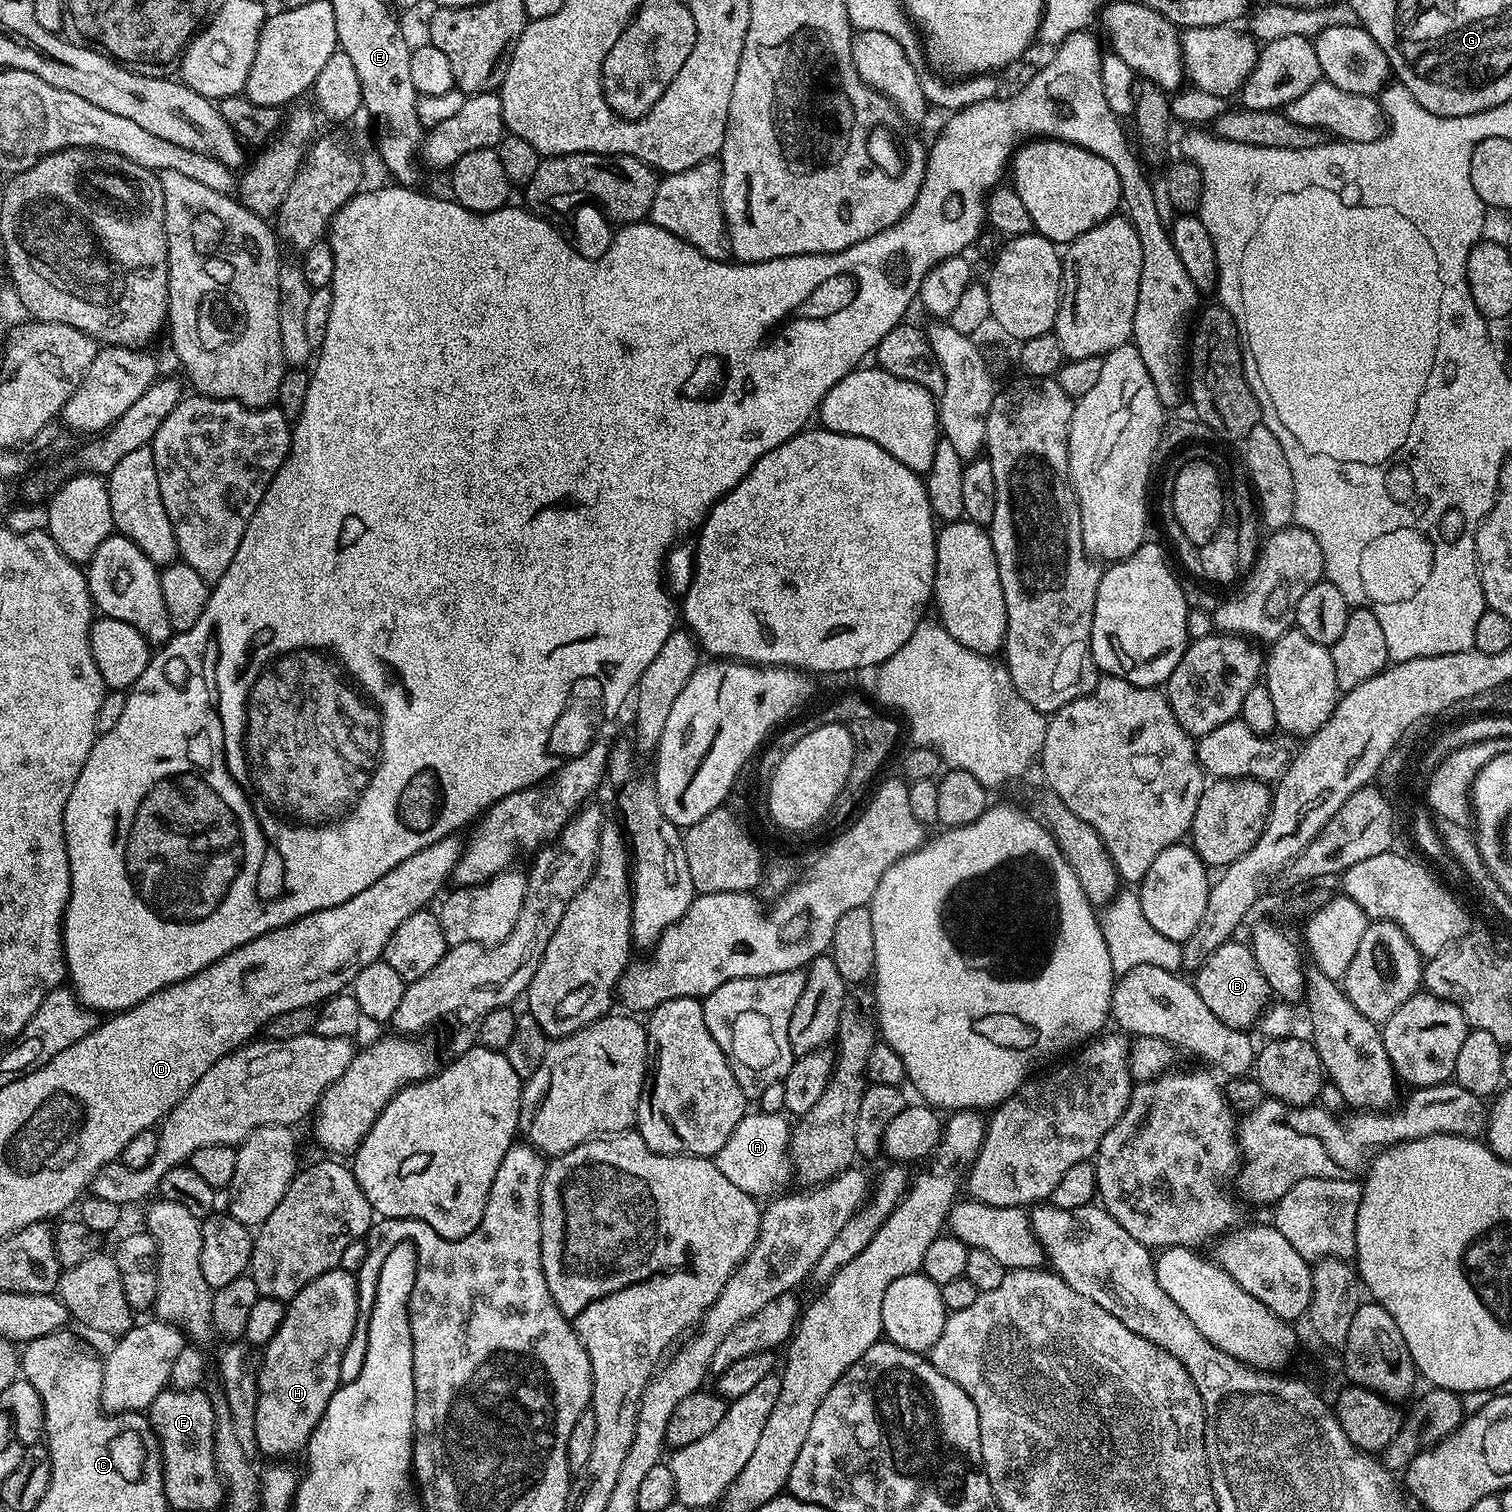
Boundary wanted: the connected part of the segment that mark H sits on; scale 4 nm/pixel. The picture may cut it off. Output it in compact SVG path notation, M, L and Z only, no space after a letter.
M340 1267L331 1268L326 1274L314 1278L314 1282L310 1282L305 1288L298 1290L296 1297L287 1301L284 1317L282 1318L282 1326L278 1326L274 1338L270 1338L270 1342L263 1345L264 1361L261 1362L260 1368L258 1367L258 1375L256 1377L256 1413L254 1414L256 1446L261 1453L264 1451L266 1455L272 1456L268 1458L288 1458L284 1456L292 1456L295 1452L303 1453L305 1451L307 1442L312 1437L312 1431L318 1426L318 1422L322 1418L330 1398L341 1385L340 1363L342 1362L342 1350L346 1350L346 1342L350 1342L350 1334L354 1334L356 1316L359 1312L361 1310L356 1305L356 1276Z

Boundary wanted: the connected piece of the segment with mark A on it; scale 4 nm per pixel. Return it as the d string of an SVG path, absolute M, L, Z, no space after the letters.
M749 1111L742 1122L734 1126L734 1134L726 1138L726 1144L716 1152L718 1170L722 1170L738 1190L746 1190L757 1198L772 1198L788 1179L793 1179L794 1165L788 1155L790 1124L784 1118L774 1112Z

